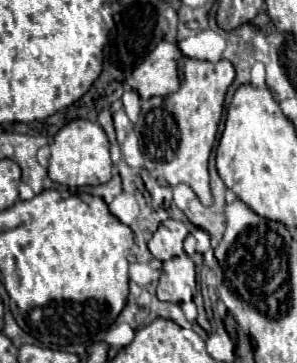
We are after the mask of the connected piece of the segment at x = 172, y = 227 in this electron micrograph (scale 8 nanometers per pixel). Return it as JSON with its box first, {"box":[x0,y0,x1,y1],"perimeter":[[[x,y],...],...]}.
{"box":[149,218,189,262],"perimeter":[[[169,218],[159,224],[157,232],[149,240],[149,252],[161,262],[165,262],[173,256],[179,256],[179,254],[183,254],[183,240],[187,234],[189,234],[189,230],[183,222]]]}

